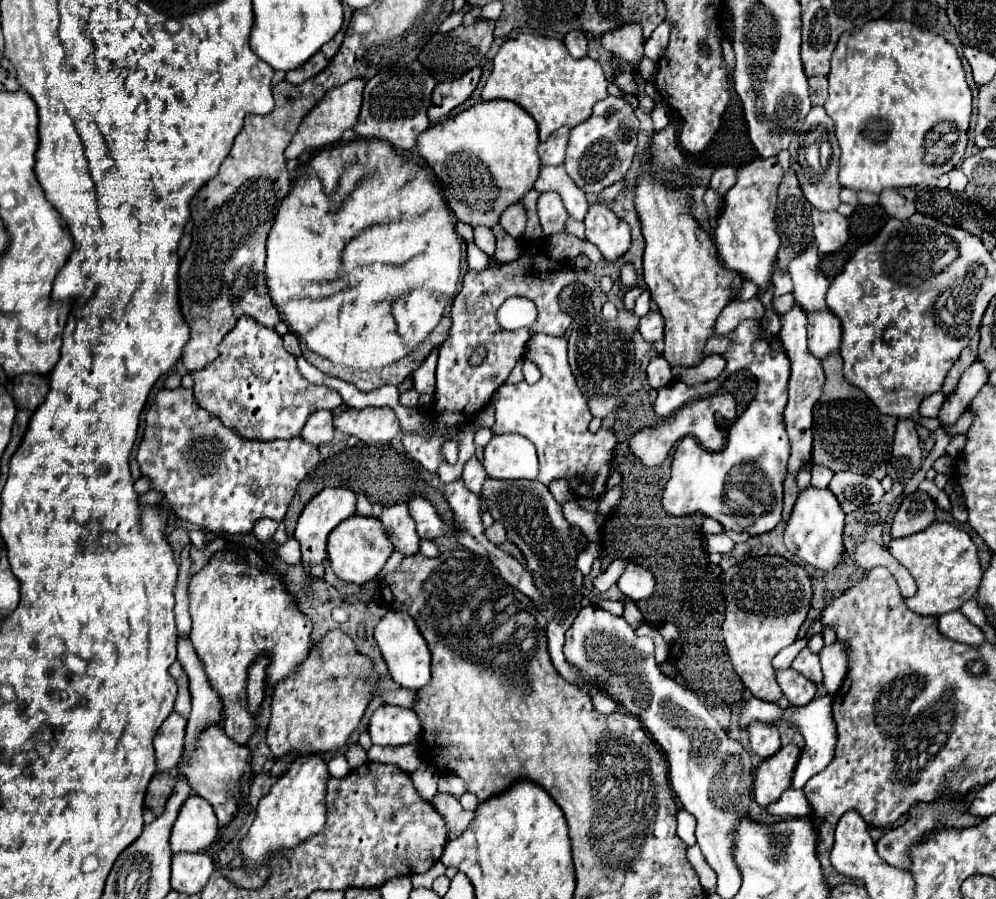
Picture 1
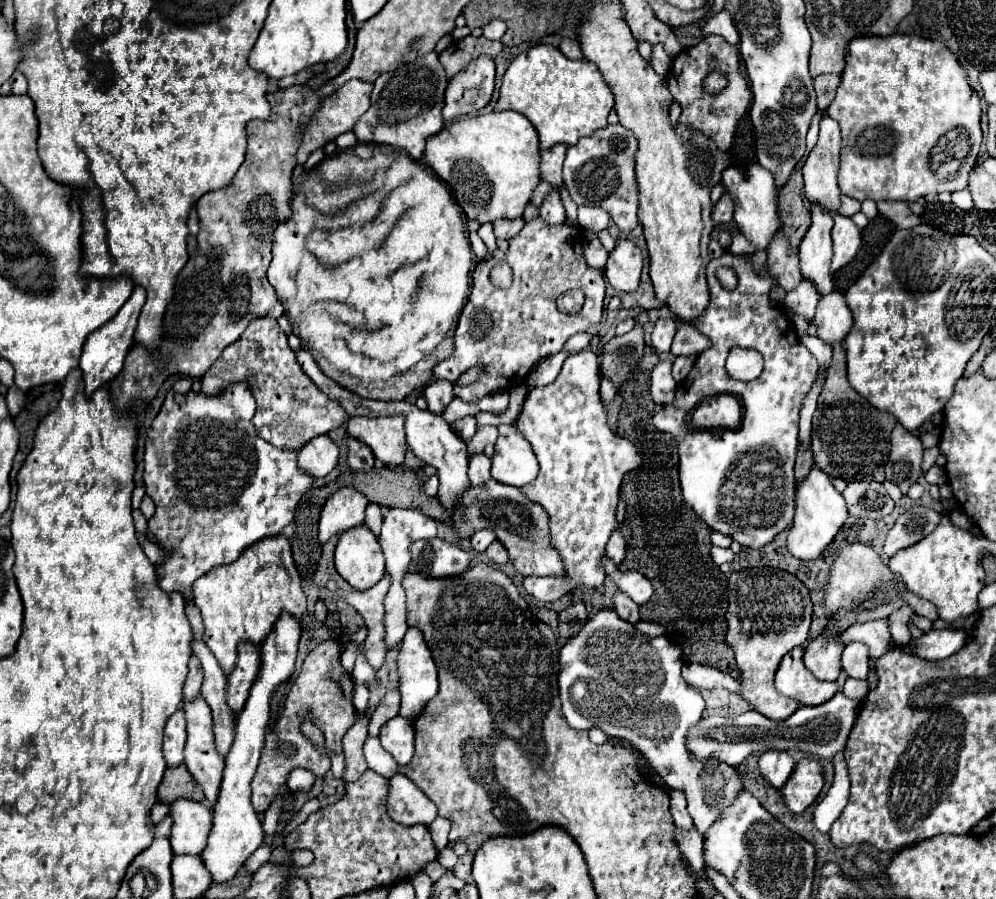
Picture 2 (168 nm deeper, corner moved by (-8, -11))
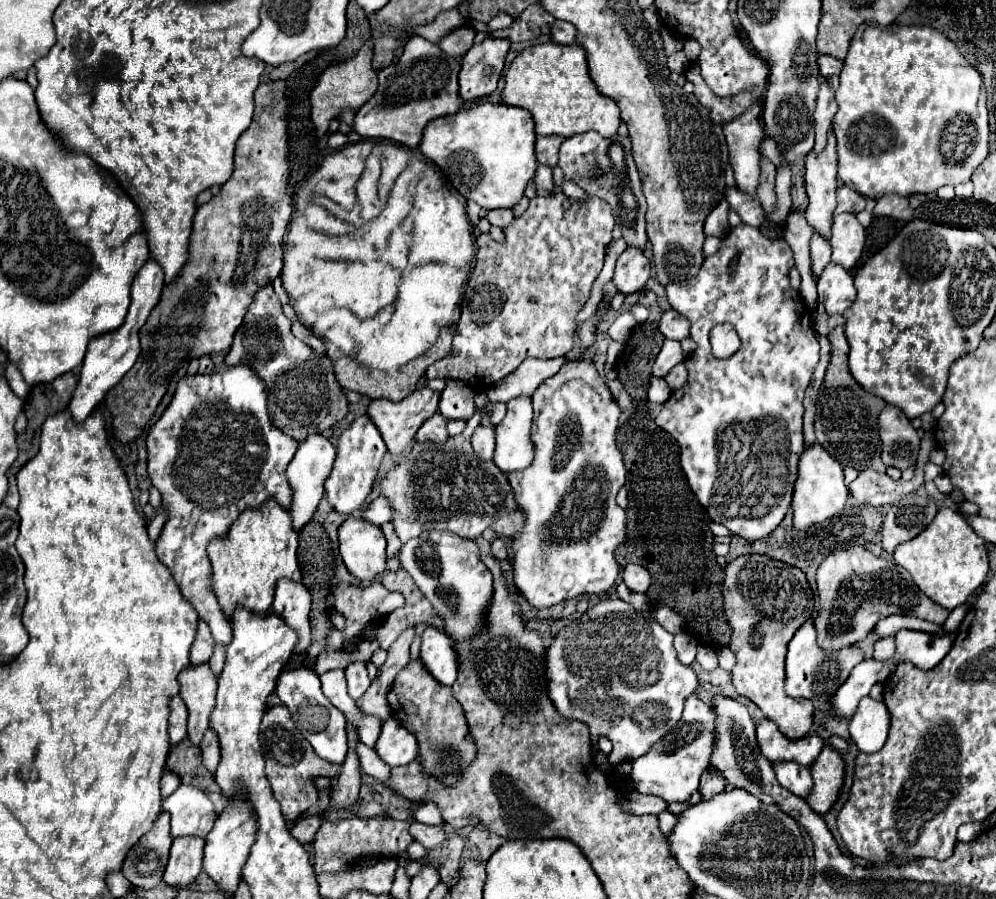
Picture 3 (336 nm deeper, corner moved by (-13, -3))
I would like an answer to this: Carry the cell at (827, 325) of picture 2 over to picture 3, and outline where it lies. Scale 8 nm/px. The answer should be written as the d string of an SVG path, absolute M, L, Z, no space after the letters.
M830 262L818 280L818 296L826 314L844 314L844 310L848 310L856 298L856 288L850 272Z

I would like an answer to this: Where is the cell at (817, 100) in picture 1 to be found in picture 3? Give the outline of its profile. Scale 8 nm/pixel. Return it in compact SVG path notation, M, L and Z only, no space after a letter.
M818 56L818 66L820 66L820 76L824 78L832 78L840 74L844 68L844 64L832 56Z

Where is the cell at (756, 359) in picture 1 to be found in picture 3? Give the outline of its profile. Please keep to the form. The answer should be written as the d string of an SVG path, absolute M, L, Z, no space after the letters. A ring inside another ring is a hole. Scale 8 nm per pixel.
M740 224L722 238L720 250L704 260L696 278L666 286L670 306L688 318L690 336L696 340L698 348L686 358L686 368L690 372L688 382L670 394L656 416L656 424L680 444L680 464L686 480L696 498L700 496L700 504L708 510L708 516L750 542L774 532L790 508L798 460L800 452L804 452L804 390L820 360L820 344L812 330L812 316L800 292L790 288L788 282L792 266L794 256L786 240L768 240L758 228ZM732 258L738 260L736 274L728 272ZM724 322L736 328L742 346L730 358L720 360L710 352L708 334L716 324Z

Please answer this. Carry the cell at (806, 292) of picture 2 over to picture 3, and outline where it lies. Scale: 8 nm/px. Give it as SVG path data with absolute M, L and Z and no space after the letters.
M814 234L810 242L810 258L812 258L812 274L814 278L818 278L820 272L824 272L824 266L828 266L830 262L830 242Z

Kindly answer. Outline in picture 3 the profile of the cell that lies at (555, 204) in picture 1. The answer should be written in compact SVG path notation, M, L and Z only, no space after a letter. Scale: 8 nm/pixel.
M538 166L536 170L536 190L538 196L548 196L554 194L554 182L552 182L552 170L548 166Z

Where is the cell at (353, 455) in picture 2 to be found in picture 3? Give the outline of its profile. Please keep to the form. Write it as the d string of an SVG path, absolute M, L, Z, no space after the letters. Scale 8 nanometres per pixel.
M366 414L356 418L352 422L352 426L340 434L334 470L330 472L326 486L324 486L332 510L336 510L338 514L354 514L356 510L360 510L364 506L366 498L372 492L384 452L386 452L386 444Z

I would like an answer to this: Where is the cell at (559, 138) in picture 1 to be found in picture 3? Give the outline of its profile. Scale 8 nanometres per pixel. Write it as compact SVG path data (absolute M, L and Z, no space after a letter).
M538 136L536 138L536 158L540 164L556 168L558 166L558 150L564 142L562 136Z

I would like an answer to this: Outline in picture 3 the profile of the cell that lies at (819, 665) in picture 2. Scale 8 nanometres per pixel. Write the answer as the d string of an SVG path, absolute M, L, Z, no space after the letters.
M852 546L828 554L818 568L816 582L820 610L814 626L818 632L818 646L828 652L842 650L844 646L864 640L874 624L890 614L910 614L934 624L942 624L950 614L940 604L922 594L898 564L876 556L866 546Z

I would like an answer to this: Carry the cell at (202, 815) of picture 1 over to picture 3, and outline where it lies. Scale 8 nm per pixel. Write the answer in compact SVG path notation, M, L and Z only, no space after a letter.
M180 784L178 790L162 802L162 810L168 810L172 816L172 838L206 838L216 822L212 800L202 790L186 784Z

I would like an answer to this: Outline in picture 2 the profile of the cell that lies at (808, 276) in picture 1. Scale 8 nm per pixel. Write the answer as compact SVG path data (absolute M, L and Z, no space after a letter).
M811 202L811 226L799 244L799 258L801 258L801 274L811 278L819 286L819 294L829 294L833 290L833 276L831 276L831 228L833 228L833 214Z

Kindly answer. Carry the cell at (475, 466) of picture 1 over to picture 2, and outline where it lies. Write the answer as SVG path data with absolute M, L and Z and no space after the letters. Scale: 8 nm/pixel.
M483 452L469 456L469 480L471 480L471 484L487 482L491 478L489 470L491 470L491 458L489 456L485 456Z

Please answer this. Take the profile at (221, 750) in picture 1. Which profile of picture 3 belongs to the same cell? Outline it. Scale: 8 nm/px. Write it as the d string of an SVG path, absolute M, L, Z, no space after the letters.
M208 664L186 668L178 676L180 696L188 706L188 738L200 748L210 722L212 706L216 704L216 676Z

